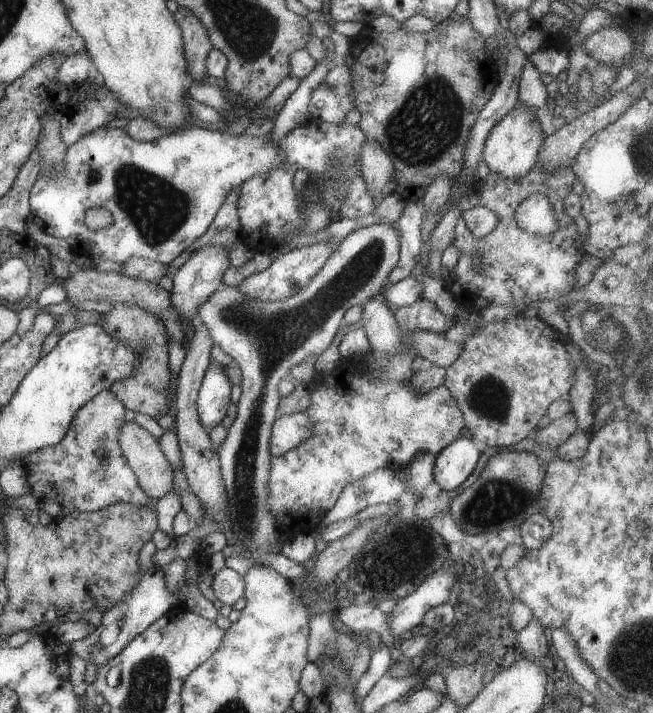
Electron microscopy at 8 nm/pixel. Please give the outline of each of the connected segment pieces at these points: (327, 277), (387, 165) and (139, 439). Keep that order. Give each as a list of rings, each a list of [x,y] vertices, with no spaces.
[[[374,224],[368,226],[368,228],[360,228],[355,232],[352,232],[348,235],[342,243],[340,243],[340,248],[328,258],[328,262],[322,266],[322,270],[310,280],[309,284],[306,284],[300,292],[291,298],[282,298],[282,300],[276,300],[273,302],[262,302],[262,300],[254,300],[252,296],[248,294],[242,294],[242,290],[239,287],[232,288],[228,286],[221,286],[217,291],[215,291],[212,296],[202,304],[198,306],[198,316],[196,316],[196,325],[199,324],[200,327],[206,328],[210,332],[210,338],[213,340],[214,345],[218,345],[226,354],[230,355],[237,363],[242,372],[242,381],[240,383],[242,387],[242,396],[240,396],[240,401],[237,404],[237,414],[236,419],[232,422],[230,428],[228,428],[228,436],[224,443],[217,449],[217,456],[220,460],[220,467],[224,482],[224,488],[226,488],[226,496],[228,496],[228,518],[230,518],[230,523],[232,524],[232,532],[234,532],[234,538],[236,538],[236,550],[235,553],[239,554],[242,552],[242,555],[257,560],[258,564],[259,559],[264,554],[271,554],[270,544],[272,542],[287,542],[286,536],[281,536],[276,529],[276,524],[274,524],[274,518],[270,514],[270,508],[268,508],[268,478],[270,478],[270,452],[269,452],[269,441],[271,438],[271,429],[273,428],[274,422],[277,420],[276,412],[278,406],[280,406],[280,392],[278,386],[280,382],[291,372],[291,369],[297,366],[299,363],[306,361],[309,356],[317,355],[320,356],[324,353],[330,345],[333,343],[334,338],[338,333],[338,330],[342,327],[342,319],[346,314],[346,311],[352,308],[355,305],[364,305],[366,302],[370,301],[370,298],[378,297],[381,293],[382,287],[388,283],[388,276],[390,272],[396,267],[396,264],[399,260],[399,251],[400,251],[400,236],[401,232],[398,232],[395,224]]]
[[[364,140],[359,151],[360,170],[368,193],[379,202],[395,193],[395,169],[390,156],[376,140]]]
[[[135,421],[125,422],[124,428],[120,430],[118,444],[128,465],[132,468],[134,475],[137,477],[139,486],[145,494],[148,494],[152,500],[160,500],[168,494],[168,492],[177,492],[174,484],[174,474],[168,458],[163,454],[159,440],[152,436],[150,432],[144,430],[140,424]]]

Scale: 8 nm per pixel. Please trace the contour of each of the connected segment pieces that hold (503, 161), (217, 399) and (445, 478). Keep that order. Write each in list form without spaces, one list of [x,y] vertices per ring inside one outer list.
[[[518,102],[516,108],[506,114],[492,128],[483,147],[483,158],[489,172],[496,172],[504,178],[520,178],[528,174],[536,166],[542,142],[546,140],[544,130],[535,114],[535,109],[530,104]]]
[[[211,362],[196,400],[200,422],[209,432],[221,424],[230,407],[232,383],[222,368],[218,362]]]
[[[458,438],[436,456],[434,481],[442,490],[462,489],[480,460],[483,447],[469,438]]]

